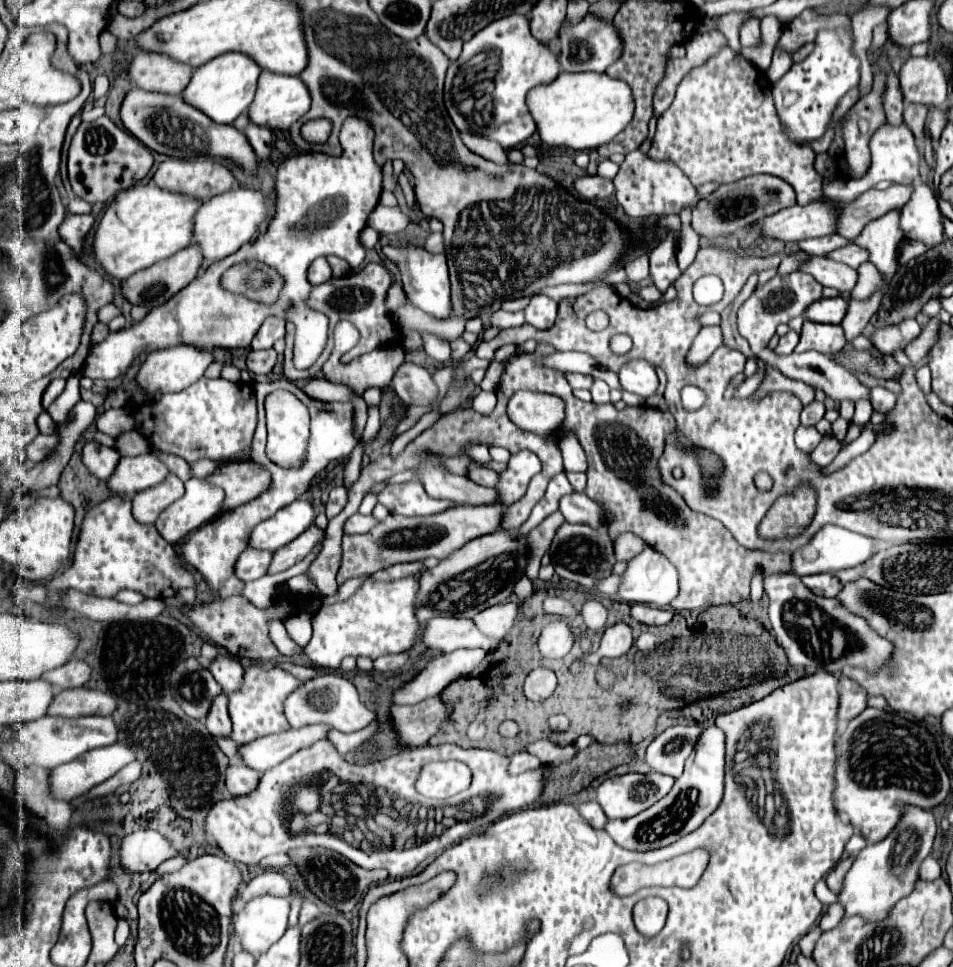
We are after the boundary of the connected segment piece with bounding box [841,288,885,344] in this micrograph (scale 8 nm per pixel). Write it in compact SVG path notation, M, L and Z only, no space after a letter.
M885 288L879 290L875 296L871 296L869 300L863 300L863 302L851 300L851 302L849 302L847 316L845 316L843 322L841 322L841 326L843 326L843 330L845 330L845 340L847 340L847 344L851 344L853 338L857 338L857 336L863 332L863 328L867 326L867 322L871 320L871 316L877 312L883 292L885 292Z

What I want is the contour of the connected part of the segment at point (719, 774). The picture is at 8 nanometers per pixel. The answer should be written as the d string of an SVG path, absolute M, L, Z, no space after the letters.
M709 726L701 732L693 754L685 762L683 774L675 780L675 786L667 796L645 812L627 820L609 820L605 830L609 836L627 850L655 850L669 846L681 836L697 830L707 816L711 816L723 798L723 774L725 774L725 734L717 726Z

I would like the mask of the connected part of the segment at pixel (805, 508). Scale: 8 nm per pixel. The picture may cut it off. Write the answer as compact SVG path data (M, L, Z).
M801 486L795 494L779 498L761 522L759 532L765 538L799 534L813 518L817 494L811 486Z

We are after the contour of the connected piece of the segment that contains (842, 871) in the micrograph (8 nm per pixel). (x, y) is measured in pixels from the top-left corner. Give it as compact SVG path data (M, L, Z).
M853 856L841 860L841 862L827 874L827 886L829 886L831 890L839 890L839 884L843 882L843 878L845 878L845 874L849 872L851 864L853 864Z

